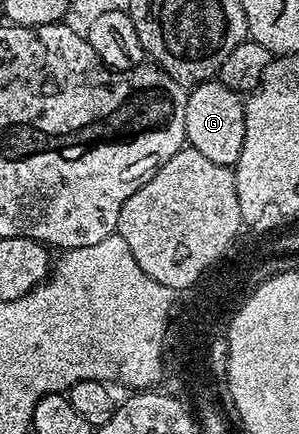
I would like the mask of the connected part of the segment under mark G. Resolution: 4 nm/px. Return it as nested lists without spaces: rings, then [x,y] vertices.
[[[217,78],[196,84],[187,92],[185,102],[186,143],[195,148],[197,154],[205,154],[209,162],[231,168],[239,160],[245,138],[244,103],[244,97],[240,93],[229,90],[229,86]]]

